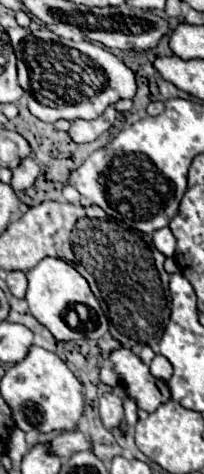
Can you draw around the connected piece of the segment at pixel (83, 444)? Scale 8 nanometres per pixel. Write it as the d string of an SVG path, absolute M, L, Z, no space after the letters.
M80 430L62 432L48 444L48 450L52 450L52 454L56 454L58 458L70 458L72 454L76 454L80 450L88 450L88 448L90 448L90 444L86 442L86 438L82 436Z

